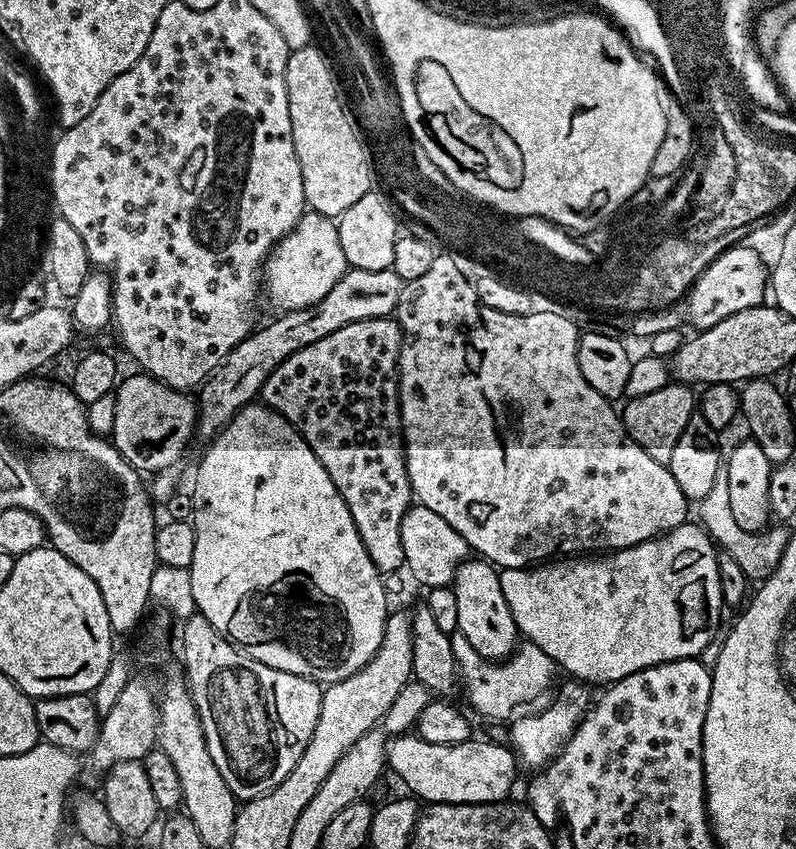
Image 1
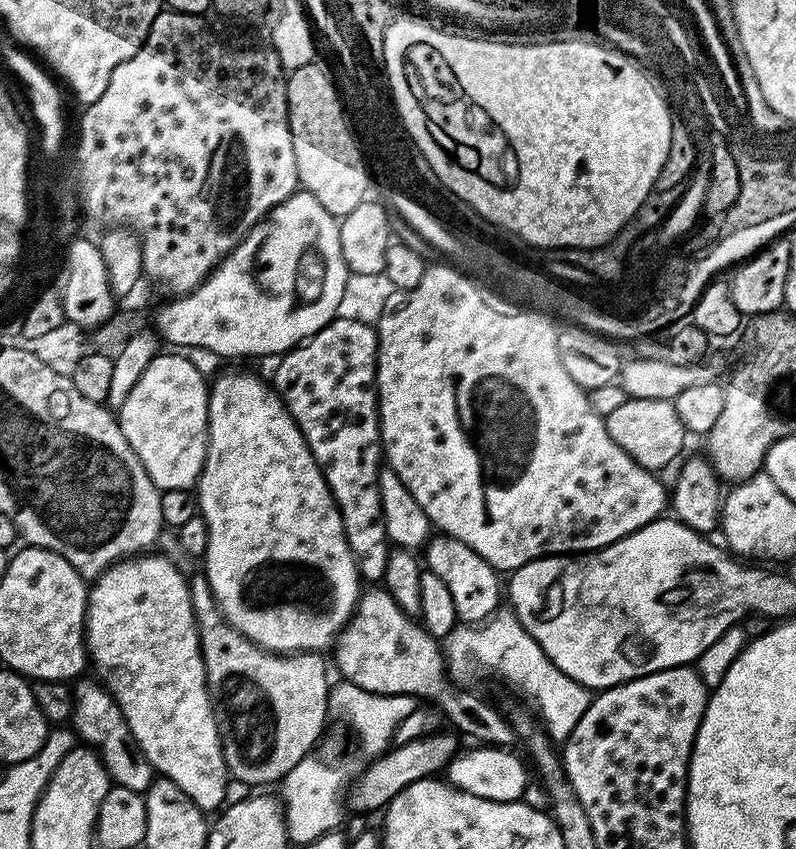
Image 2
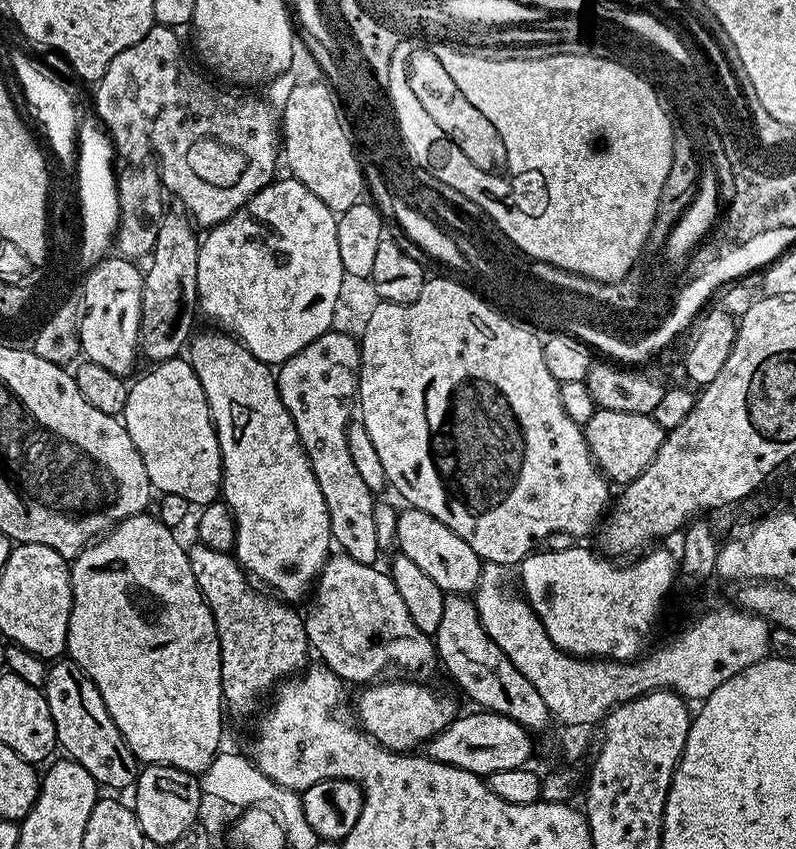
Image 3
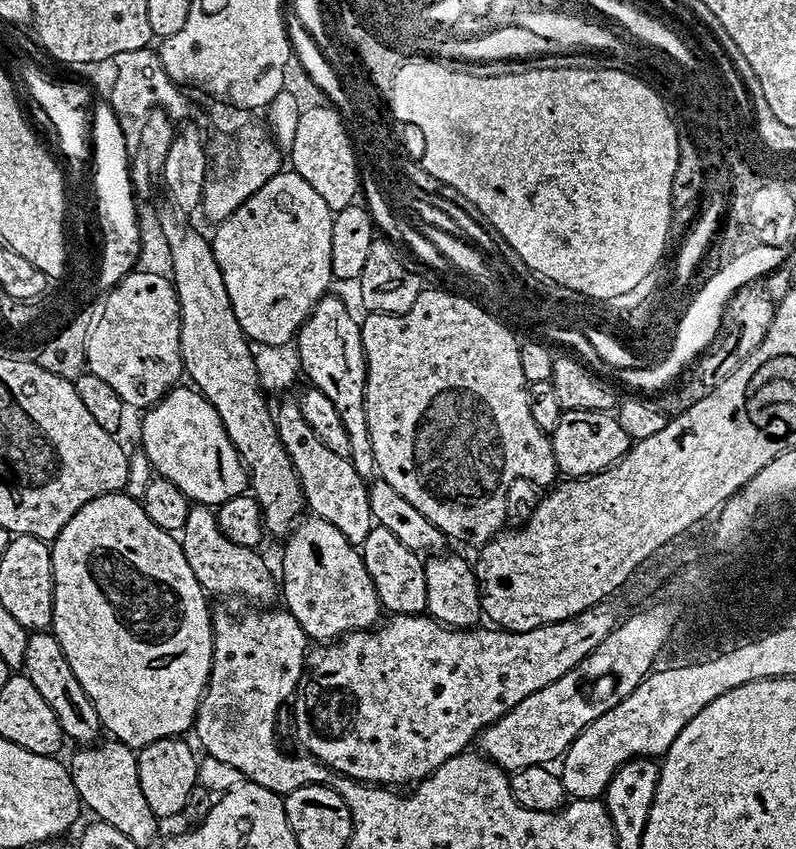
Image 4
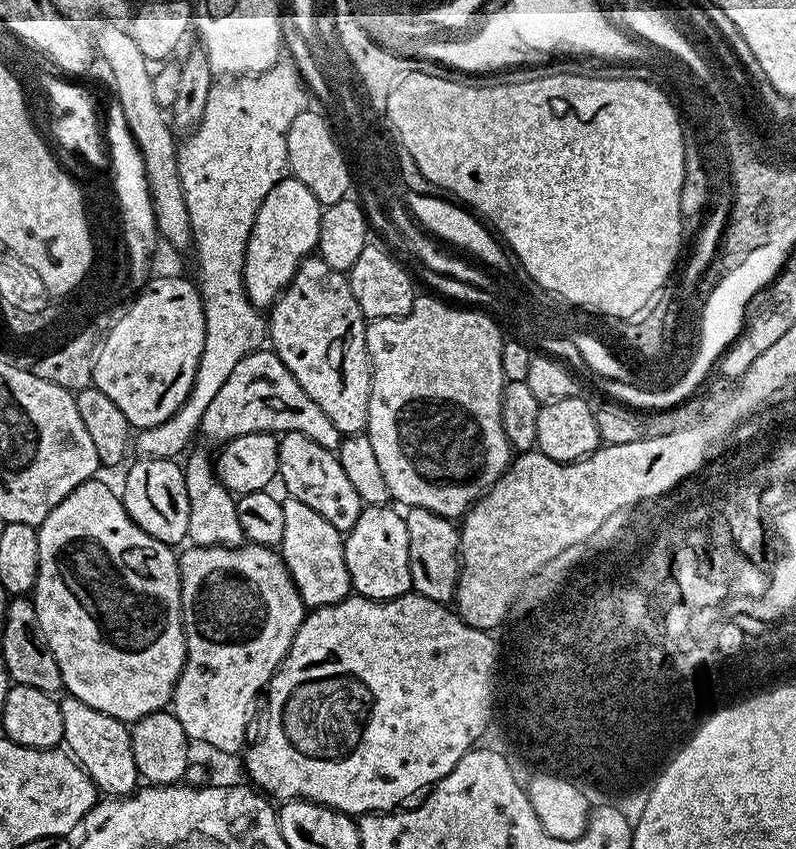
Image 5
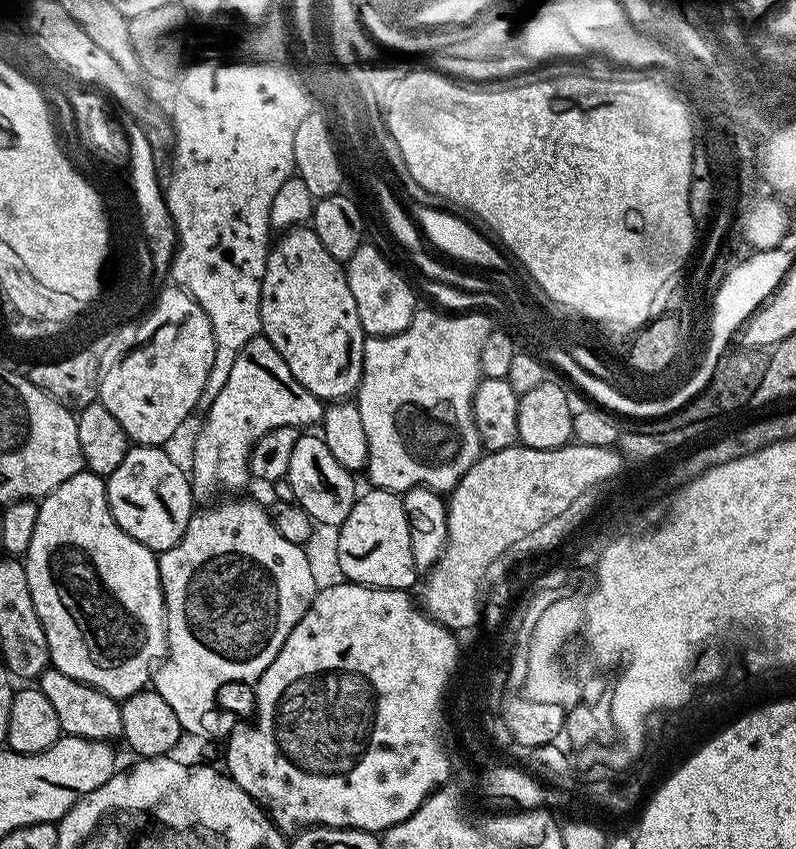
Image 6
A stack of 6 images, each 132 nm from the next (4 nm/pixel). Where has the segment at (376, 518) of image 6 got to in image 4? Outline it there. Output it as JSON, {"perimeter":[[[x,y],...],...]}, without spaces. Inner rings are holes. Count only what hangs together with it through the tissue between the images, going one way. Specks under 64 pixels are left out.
{"perimeter":[[[373,526],[370,534],[366,534],[362,555],[366,574],[370,574],[370,582],[374,582],[376,597],[380,599],[380,607],[385,613],[418,616],[425,611],[426,574],[421,557],[417,553],[402,546],[402,542],[398,542],[398,537],[390,534],[390,530]]]}

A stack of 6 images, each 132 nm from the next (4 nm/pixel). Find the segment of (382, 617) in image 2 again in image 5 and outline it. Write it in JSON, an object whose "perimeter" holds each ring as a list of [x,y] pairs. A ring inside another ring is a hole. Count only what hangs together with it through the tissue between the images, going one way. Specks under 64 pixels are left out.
{"perimeter":[[[291,498],[283,501],[282,514],[286,514],[286,534],[278,551],[302,602],[313,609],[346,599],[352,592],[352,583],[346,570],[342,533],[332,528],[330,522],[322,518],[322,514]]]}

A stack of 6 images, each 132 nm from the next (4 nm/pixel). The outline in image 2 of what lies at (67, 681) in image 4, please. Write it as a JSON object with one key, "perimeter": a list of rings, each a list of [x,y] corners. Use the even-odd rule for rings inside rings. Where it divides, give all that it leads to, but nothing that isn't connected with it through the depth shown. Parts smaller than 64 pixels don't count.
{"perimeter":[[[77,679],[71,685],[71,727],[85,745],[95,748],[100,753],[100,760],[106,766],[109,781],[113,785],[143,794],[152,785],[154,779],[153,766],[146,758],[146,754],[142,754],[136,739],[130,734],[130,726],[116,701],[108,693],[107,688],[100,683],[99,679],[88,679]]]}

